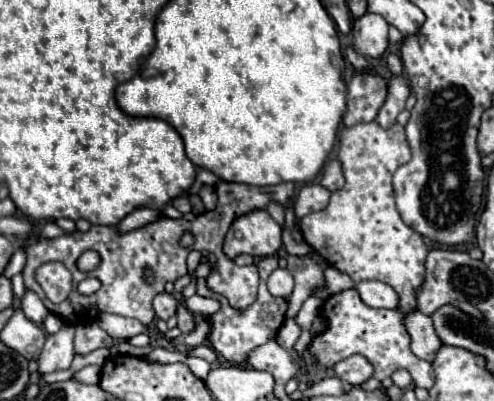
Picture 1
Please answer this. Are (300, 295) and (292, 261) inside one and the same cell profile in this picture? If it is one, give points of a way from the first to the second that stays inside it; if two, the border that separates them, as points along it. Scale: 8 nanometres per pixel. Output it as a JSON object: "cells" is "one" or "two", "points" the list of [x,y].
{"cells":"one","points":[[301,291]]}

